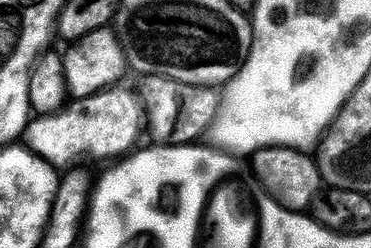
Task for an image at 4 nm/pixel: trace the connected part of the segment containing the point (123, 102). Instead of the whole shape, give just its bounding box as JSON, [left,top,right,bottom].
[26,85,146,169]

